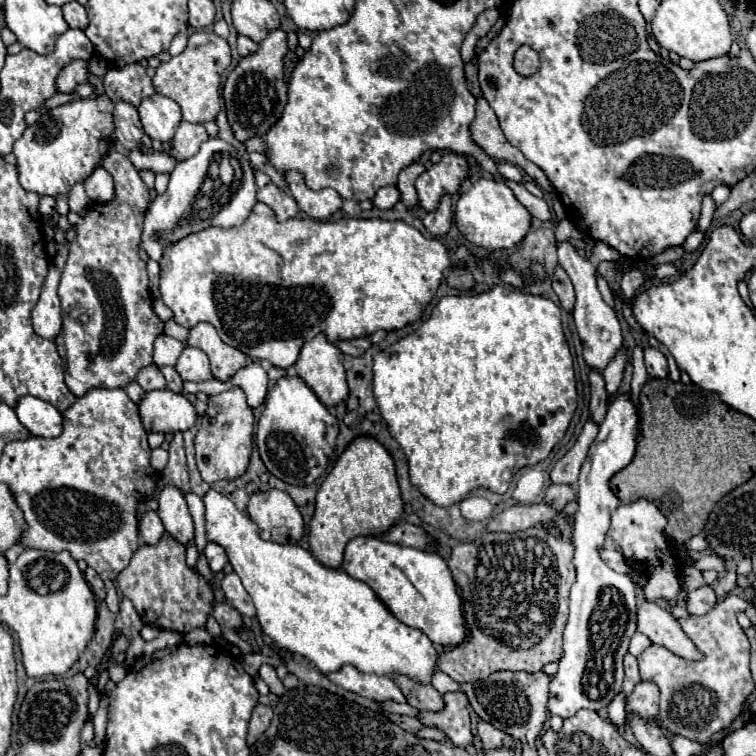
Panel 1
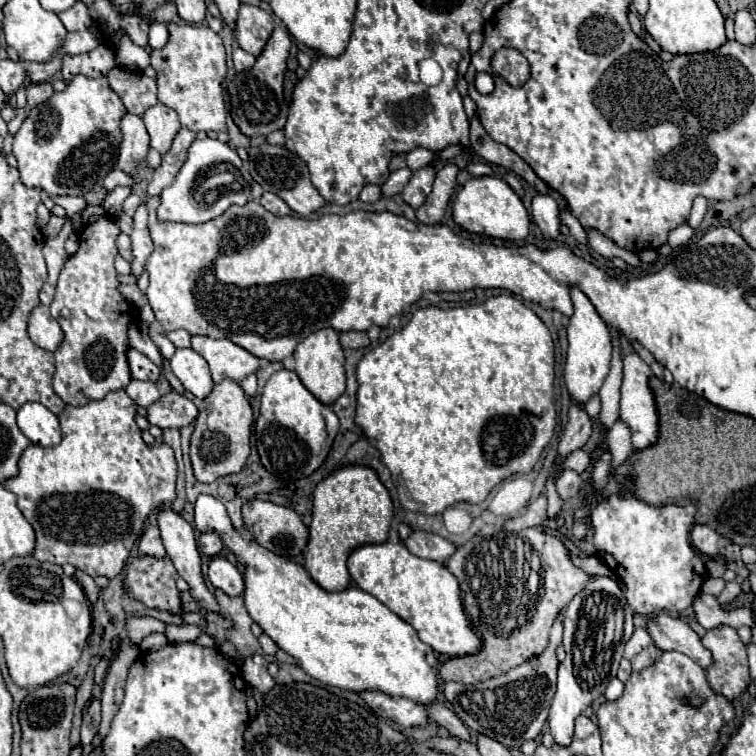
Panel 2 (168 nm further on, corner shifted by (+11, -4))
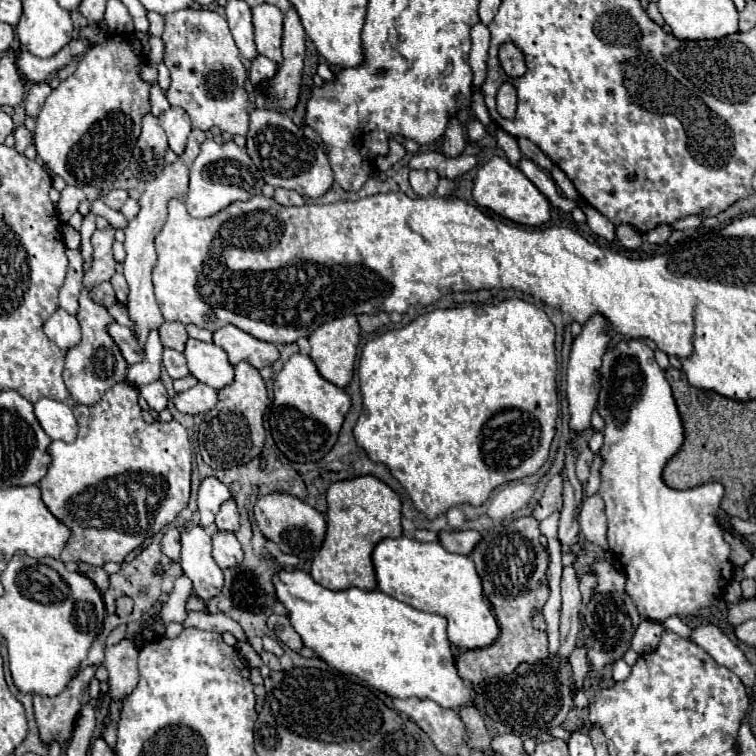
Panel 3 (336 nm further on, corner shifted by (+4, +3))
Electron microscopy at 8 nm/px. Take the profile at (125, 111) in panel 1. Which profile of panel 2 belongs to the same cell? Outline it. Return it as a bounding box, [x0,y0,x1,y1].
[117,115,149,177]

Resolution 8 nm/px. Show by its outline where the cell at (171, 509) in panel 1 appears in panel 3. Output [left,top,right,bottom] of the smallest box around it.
[180,526,224,602]

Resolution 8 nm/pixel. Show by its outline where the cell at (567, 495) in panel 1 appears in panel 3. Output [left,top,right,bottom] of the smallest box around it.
[576,448,594,482]

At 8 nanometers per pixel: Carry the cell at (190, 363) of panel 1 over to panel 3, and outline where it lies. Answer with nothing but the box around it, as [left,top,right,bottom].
[184,338,234,390]

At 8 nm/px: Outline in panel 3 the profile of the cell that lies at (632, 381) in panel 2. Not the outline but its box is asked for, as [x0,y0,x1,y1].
[596,340,734,622]

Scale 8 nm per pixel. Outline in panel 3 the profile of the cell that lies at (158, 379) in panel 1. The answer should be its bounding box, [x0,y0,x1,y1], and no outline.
[138,380,168,412]

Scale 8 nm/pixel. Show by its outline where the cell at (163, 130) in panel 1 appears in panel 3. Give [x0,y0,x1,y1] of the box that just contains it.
[160,106,190,154]

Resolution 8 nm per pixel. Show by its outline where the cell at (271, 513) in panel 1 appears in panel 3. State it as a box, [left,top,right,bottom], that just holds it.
[254,494,326,562]

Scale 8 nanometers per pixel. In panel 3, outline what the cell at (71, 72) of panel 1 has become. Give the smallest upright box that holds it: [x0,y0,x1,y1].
[24,82,52,118]

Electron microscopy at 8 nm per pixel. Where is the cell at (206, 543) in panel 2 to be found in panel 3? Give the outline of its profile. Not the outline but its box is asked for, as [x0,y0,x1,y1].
[214,498,240,532]

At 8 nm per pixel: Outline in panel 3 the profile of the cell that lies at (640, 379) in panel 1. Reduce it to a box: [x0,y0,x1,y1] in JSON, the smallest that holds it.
[578,496,608,550]

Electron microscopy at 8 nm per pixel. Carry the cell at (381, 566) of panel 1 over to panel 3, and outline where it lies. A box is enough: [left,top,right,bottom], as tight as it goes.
[372,538,498,650]

